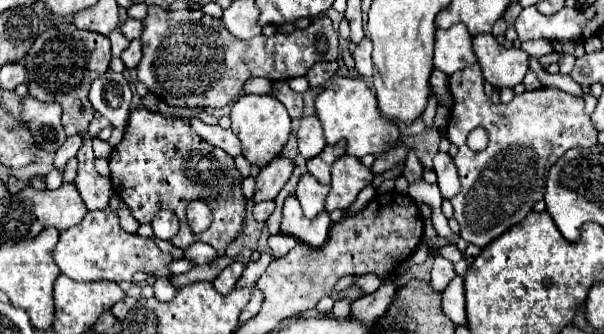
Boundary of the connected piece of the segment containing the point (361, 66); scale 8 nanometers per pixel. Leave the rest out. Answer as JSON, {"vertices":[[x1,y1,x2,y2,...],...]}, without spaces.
{"vertices":[[364,38,358,46,356,46,356,50,352,52,352,56,354,56,354,60,356,60,356,70,360,72,360,76,364,76,364,78,368,78,368,76,372,76,372,70,374,70,374,64,372,64,372,42,370,42,370,38]]}

